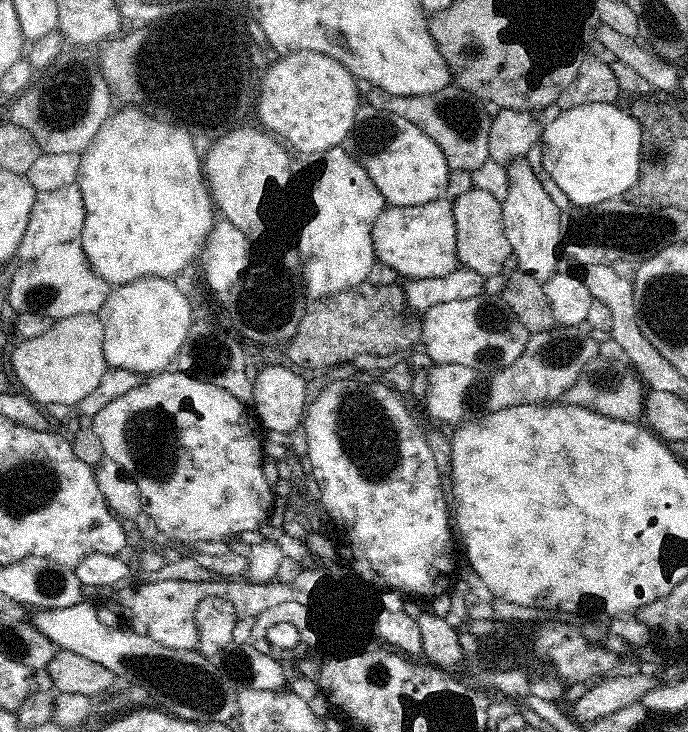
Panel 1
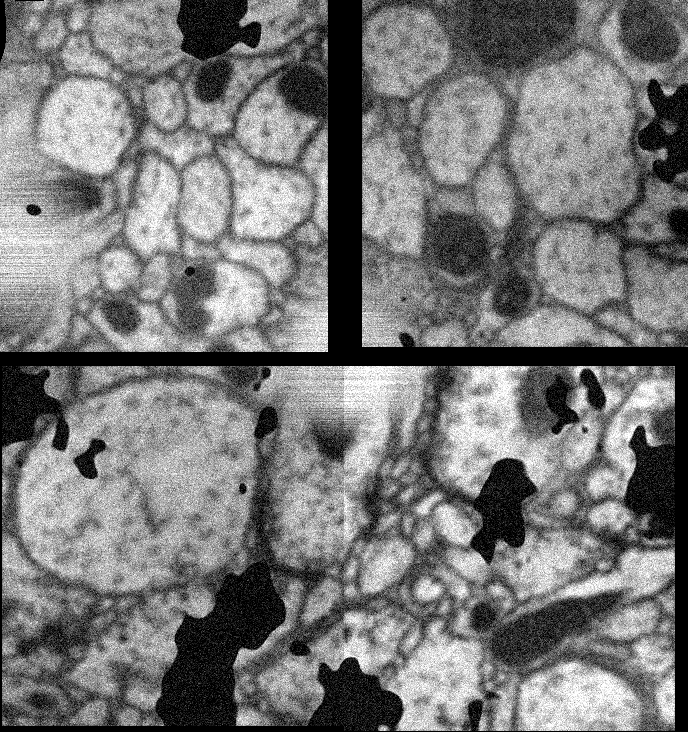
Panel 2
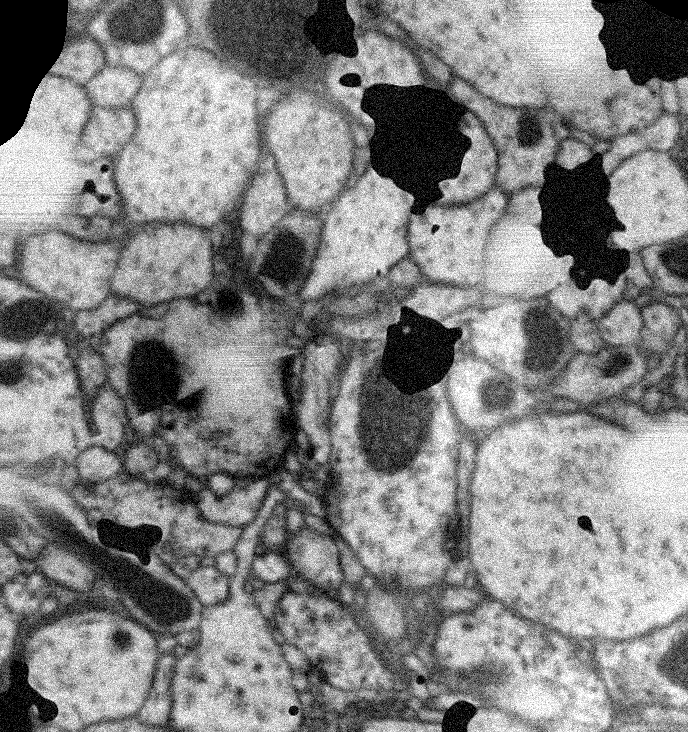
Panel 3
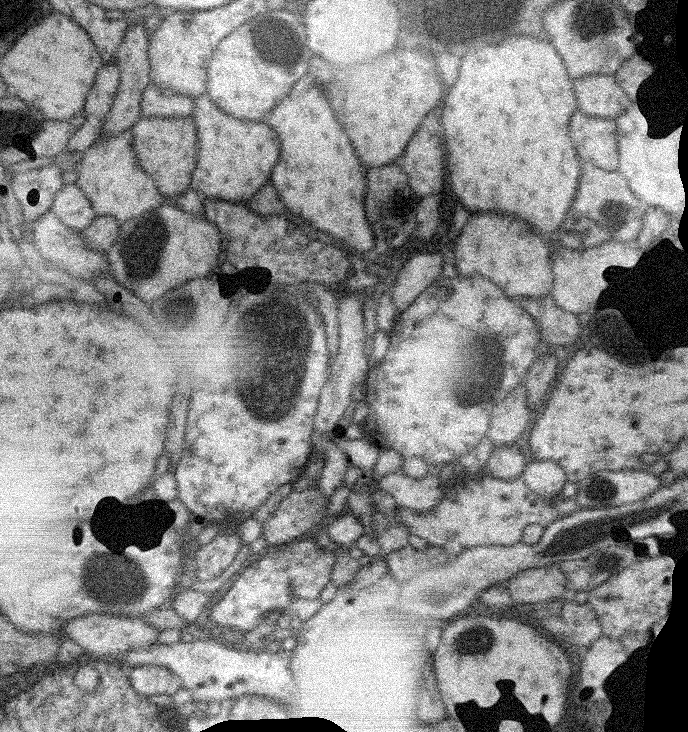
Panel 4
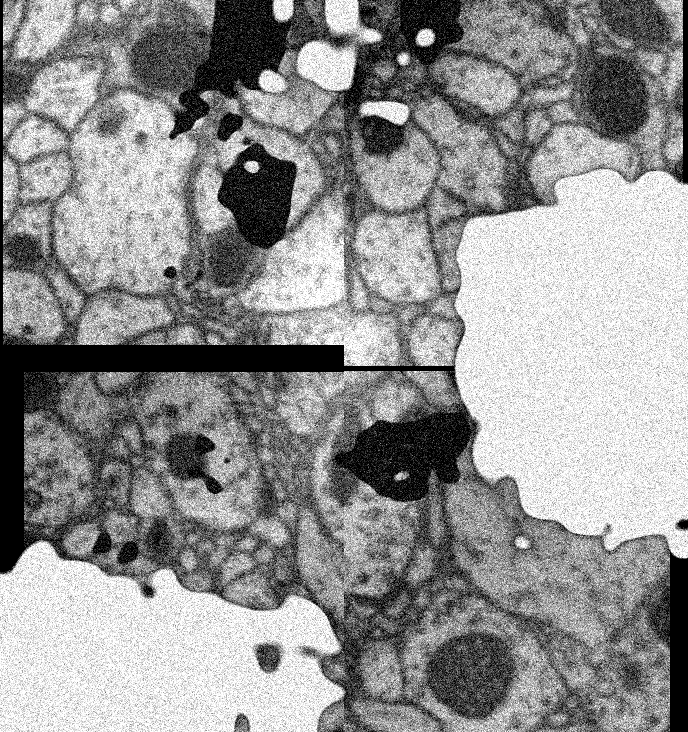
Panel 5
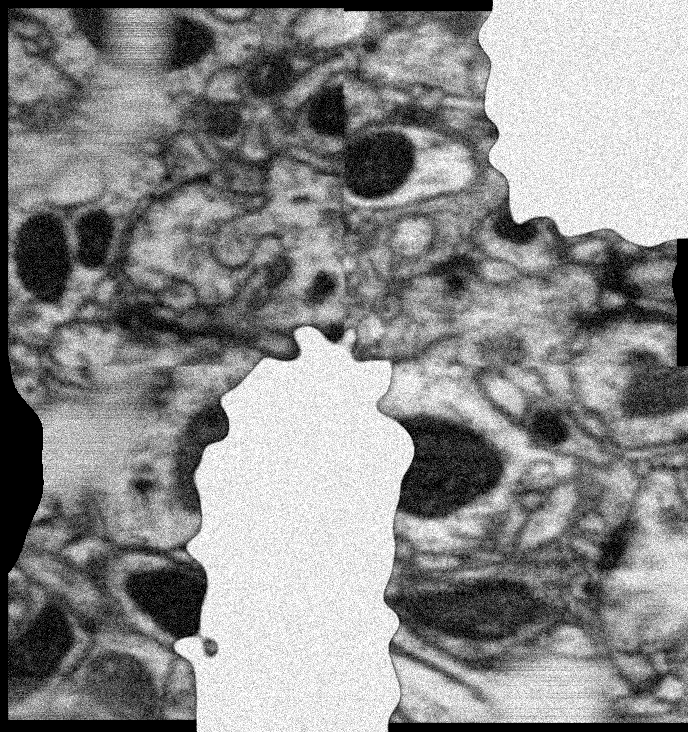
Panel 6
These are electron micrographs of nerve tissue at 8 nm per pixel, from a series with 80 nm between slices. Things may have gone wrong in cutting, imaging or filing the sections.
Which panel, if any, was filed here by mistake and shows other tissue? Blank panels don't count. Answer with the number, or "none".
6

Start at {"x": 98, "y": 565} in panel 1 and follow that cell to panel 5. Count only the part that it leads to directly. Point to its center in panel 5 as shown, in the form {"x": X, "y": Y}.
{"x": 85, "y": 540}

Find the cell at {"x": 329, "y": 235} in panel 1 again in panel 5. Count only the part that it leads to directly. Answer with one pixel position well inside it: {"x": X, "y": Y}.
{"x": 312, "y": 267}

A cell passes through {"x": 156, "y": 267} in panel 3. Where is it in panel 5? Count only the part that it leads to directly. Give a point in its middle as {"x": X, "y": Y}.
{"x": 110, "y": 321}

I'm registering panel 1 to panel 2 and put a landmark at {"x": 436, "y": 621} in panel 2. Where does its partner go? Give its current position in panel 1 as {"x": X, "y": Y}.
{"x": 281, "y": 665}

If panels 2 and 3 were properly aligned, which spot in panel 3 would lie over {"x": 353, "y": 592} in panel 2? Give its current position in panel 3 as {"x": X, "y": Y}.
{"x": 336, "y": 582}

